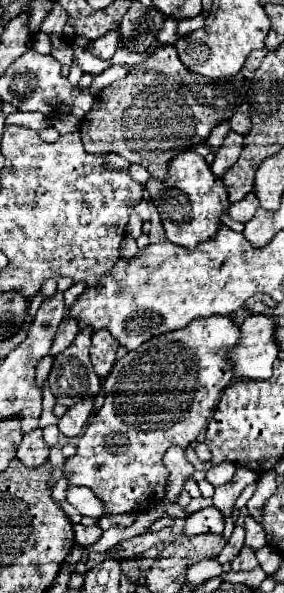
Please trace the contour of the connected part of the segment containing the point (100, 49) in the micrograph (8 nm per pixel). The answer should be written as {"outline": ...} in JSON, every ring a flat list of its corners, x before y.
{"outline":[[106,33,98,41,94,41,92,47,88,45,88,49,98,59,112,59,114,51,118,49,118,37,114,33]]}

